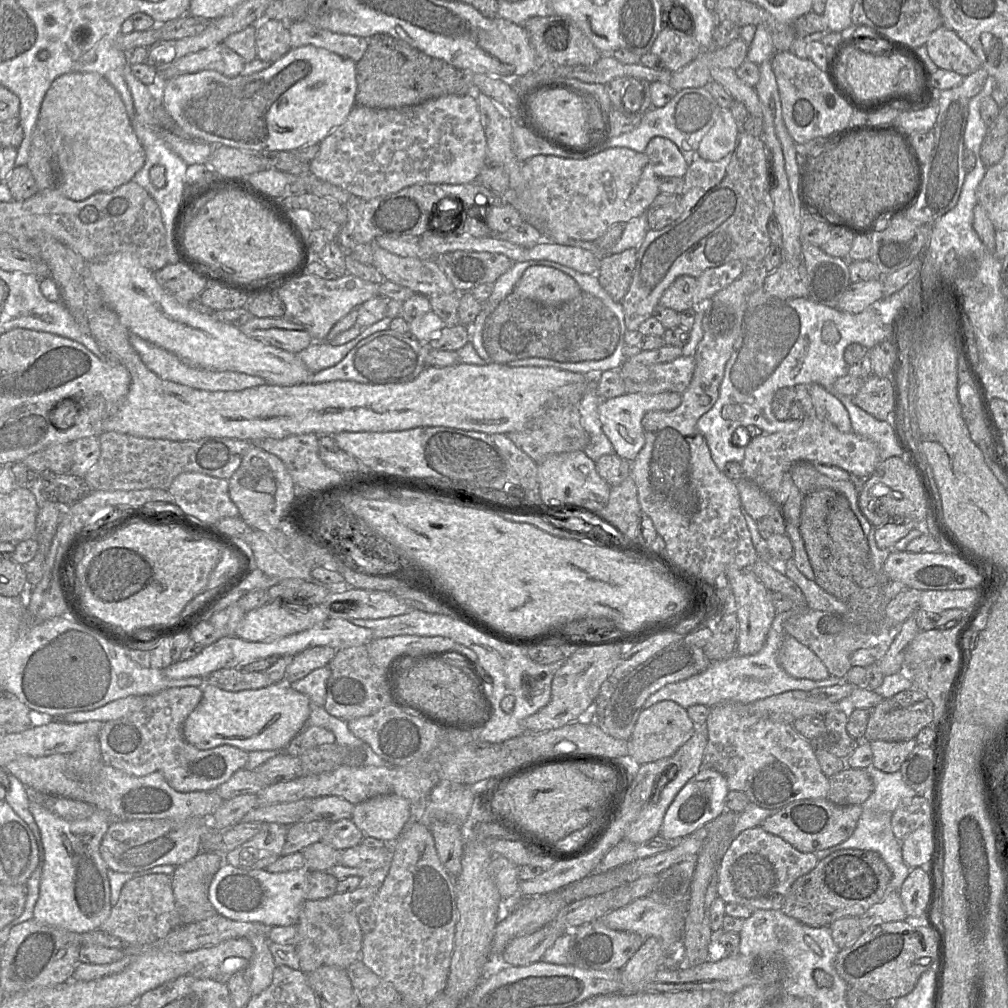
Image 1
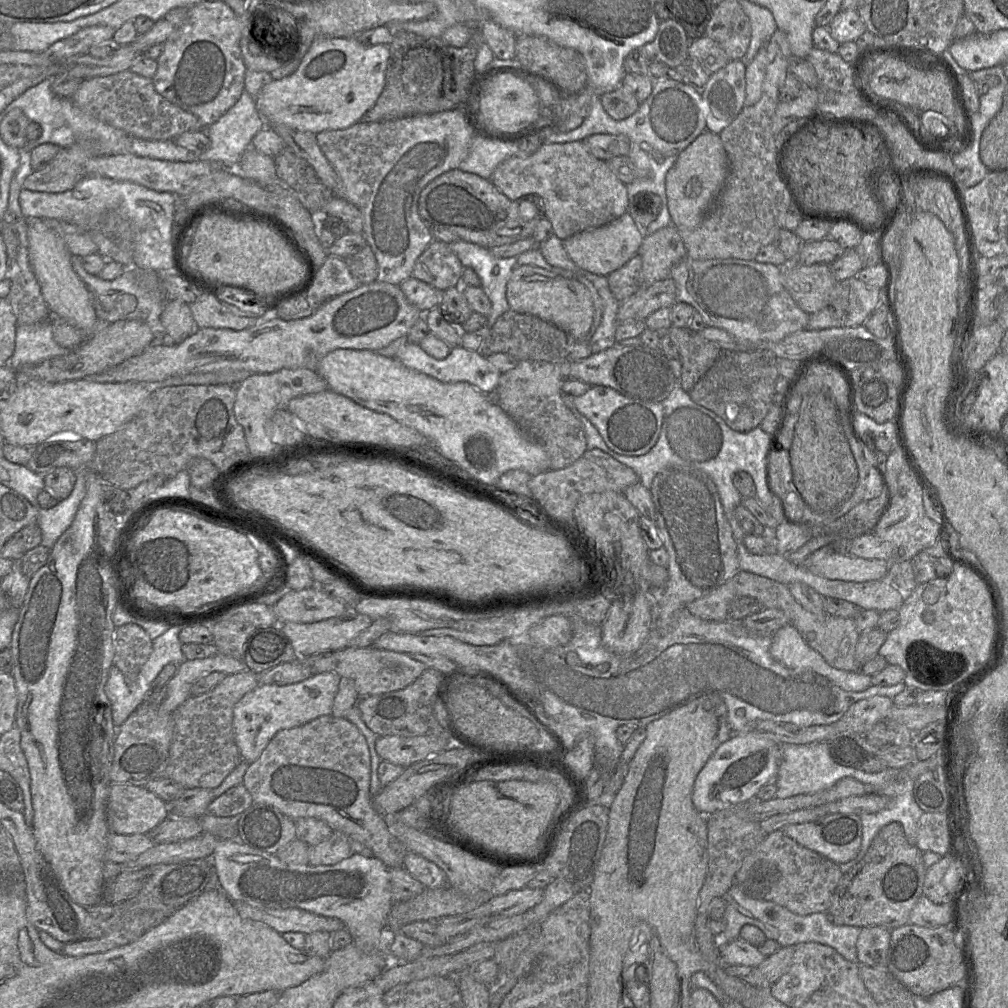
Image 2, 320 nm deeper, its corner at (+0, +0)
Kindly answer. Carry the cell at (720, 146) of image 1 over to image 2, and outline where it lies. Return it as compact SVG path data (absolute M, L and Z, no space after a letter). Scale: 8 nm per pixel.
M730 60L711 74L700 89L705 106L706 130L719 135L743 109L745 69L742 60Z

